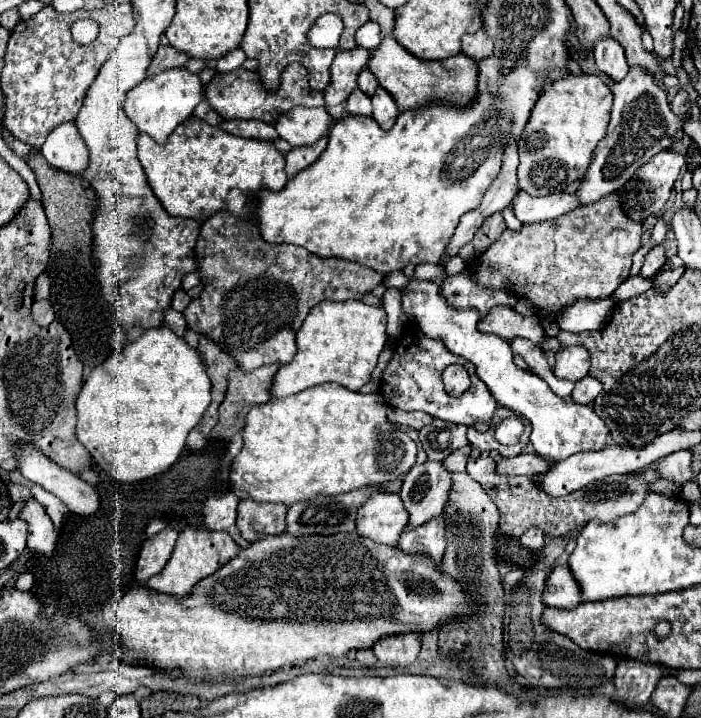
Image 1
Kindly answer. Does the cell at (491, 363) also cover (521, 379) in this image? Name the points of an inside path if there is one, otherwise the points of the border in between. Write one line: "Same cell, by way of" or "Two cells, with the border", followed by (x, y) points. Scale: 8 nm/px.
Same cell, by way of (506, 372)

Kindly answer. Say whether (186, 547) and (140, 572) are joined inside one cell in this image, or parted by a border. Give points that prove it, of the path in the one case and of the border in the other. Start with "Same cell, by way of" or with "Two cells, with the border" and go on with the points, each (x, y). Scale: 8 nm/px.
Two cells, with the border (146, 583), (153, 576), (159, 574), (169, 561), (169, 558), (171, 558), (180, 531)

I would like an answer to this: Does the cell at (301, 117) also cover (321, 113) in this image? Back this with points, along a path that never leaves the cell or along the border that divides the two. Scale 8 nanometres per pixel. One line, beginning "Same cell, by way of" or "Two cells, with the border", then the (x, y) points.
Same cell, by way of (311, 115)

